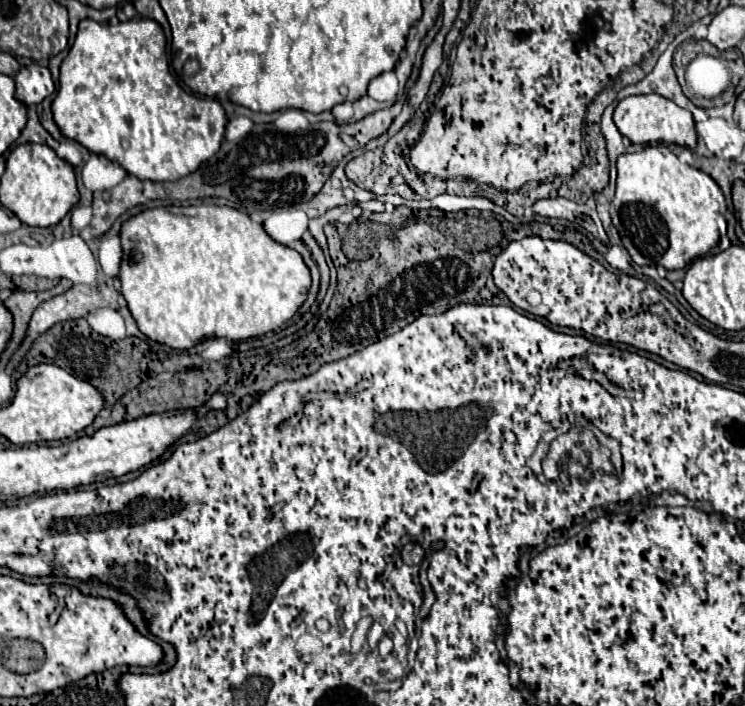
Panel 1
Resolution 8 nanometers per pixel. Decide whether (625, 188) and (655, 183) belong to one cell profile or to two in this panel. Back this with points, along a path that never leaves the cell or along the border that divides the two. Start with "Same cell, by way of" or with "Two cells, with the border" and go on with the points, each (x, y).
Same cell, by way of (639, 186)

